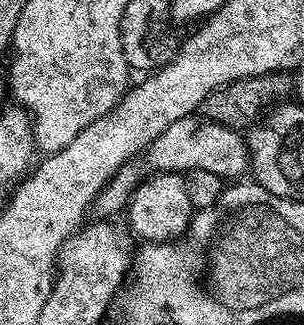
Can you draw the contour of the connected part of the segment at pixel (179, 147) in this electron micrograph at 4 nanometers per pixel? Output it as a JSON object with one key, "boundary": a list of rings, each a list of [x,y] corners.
{"boundary":[[[199,116],[179,119],[169,124],[167,130],[152,141],[143,154],[153,172],[207,172],[222,178],[237,178],[250,165],[248,143],[236,129],[225,124],[211,123]]]}

